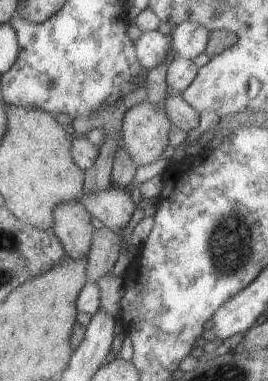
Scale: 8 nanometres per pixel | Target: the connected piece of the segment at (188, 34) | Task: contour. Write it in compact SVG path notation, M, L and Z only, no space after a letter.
M184 22L175 27L170 36L178 57L194 59L206 51L210 43L211 28L198 22Z

